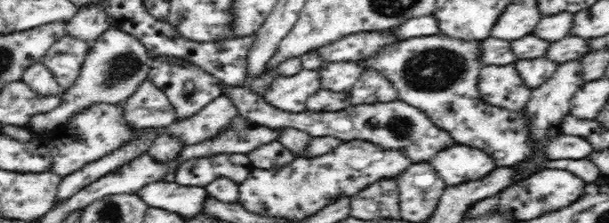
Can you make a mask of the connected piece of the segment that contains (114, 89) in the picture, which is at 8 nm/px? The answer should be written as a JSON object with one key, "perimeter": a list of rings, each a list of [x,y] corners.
{"perimeter":[[[109,28],[91,45],[89,55],[85,57],[81,73],[77,77],[77,83],[63,90],[61,103],[49,113],[33,115],[27,127],[33,132],[49,137],[57,126],[67,123],[76,114],[89,110],[96,104],[122,104],[137,92],[139,85],[148,81],[151,63],[150,52],[137,38],[119,29]]]}

